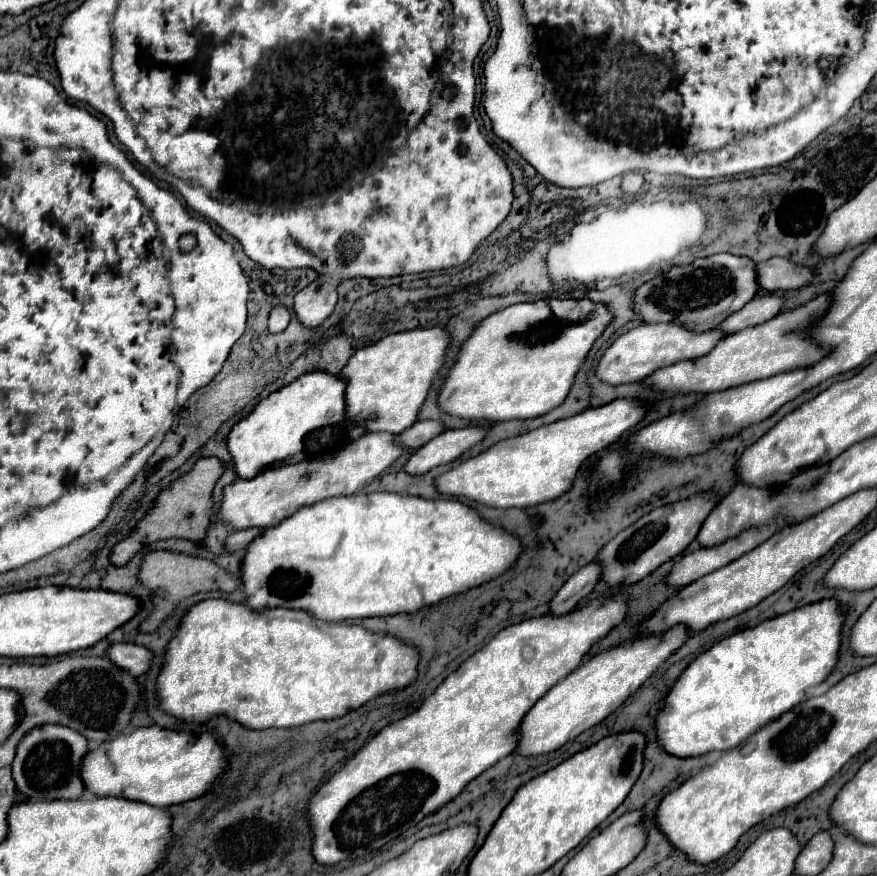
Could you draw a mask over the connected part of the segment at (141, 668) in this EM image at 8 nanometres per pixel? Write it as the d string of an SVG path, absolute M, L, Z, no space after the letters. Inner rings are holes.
M119 643L109 649L107 655L115 665L123 667L125 671L131 671L131 675L143 675L153 665L153 653L141 645L133 643Z

